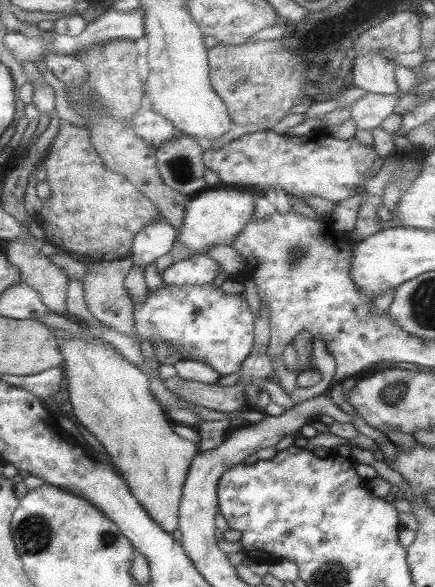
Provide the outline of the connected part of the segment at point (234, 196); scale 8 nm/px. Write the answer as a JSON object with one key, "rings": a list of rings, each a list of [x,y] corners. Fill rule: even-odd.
{"rings":[[[252,188],[203,189],[195,198],[187,201],[182,225],[175,233],[175,240],[182,242],[186,249],[188,259],[204,257],[210,246],[230,245],[234,236],[248,224],[254,212],[253,200],[258,194]]]}

